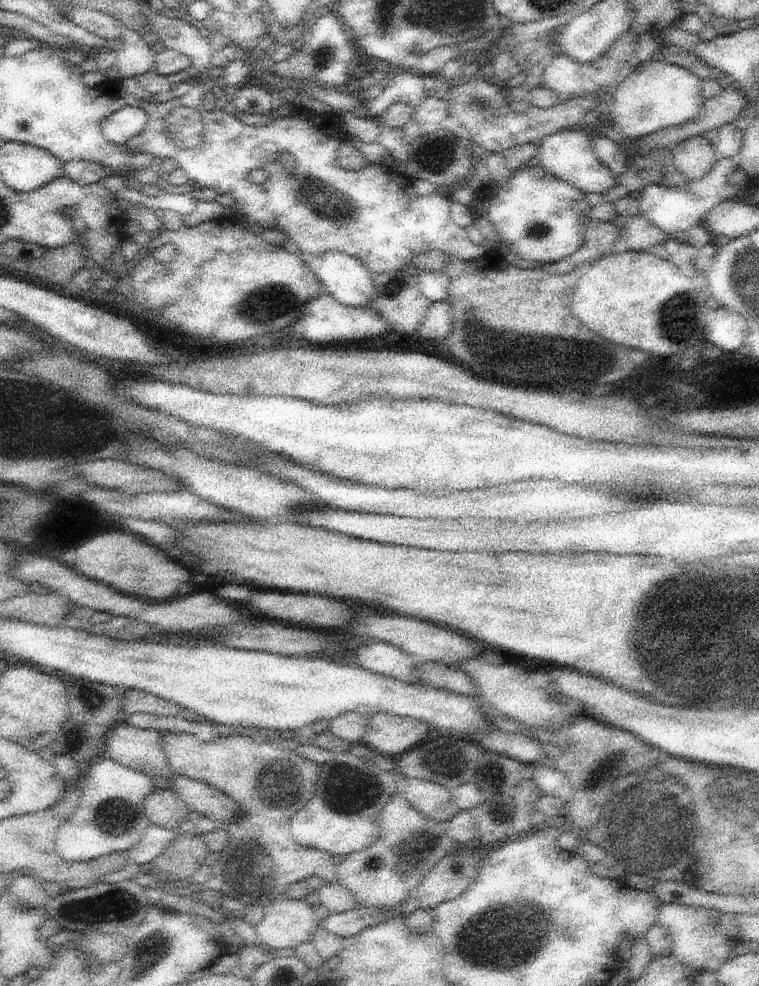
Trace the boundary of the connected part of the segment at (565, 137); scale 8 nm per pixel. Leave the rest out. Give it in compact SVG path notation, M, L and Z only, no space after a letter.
M583 126L565 128L565 130L559 130L555 134L545 136L541 140L541 144L539 144L539 154L537 156L539 156L539 166L543 166L545 172L549 172L555 178L575 186L583 194L589 194L589 192L605 194L611 186L617 184L617 180L611 174L611 170L595 154L593 132L589 128L583 128Z

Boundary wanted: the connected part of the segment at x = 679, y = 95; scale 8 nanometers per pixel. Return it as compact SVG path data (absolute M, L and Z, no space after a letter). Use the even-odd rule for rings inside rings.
M653 58L639 64L639 68L617 86L609 118L621 128L629 142L639 142L643 136L651 136L655 132L663 132L667 128L683 126L695 120L705 106L701 90L703 80L699 80L699 76L681 66L667 64L661 58Z

